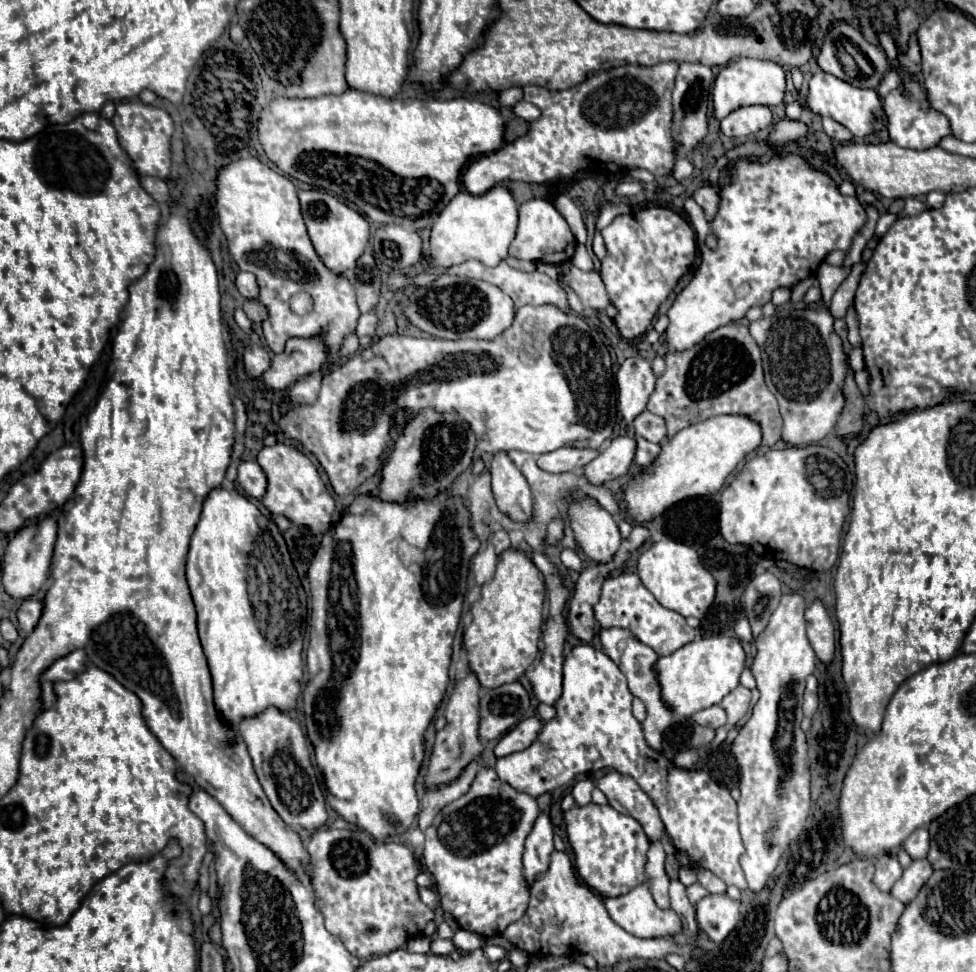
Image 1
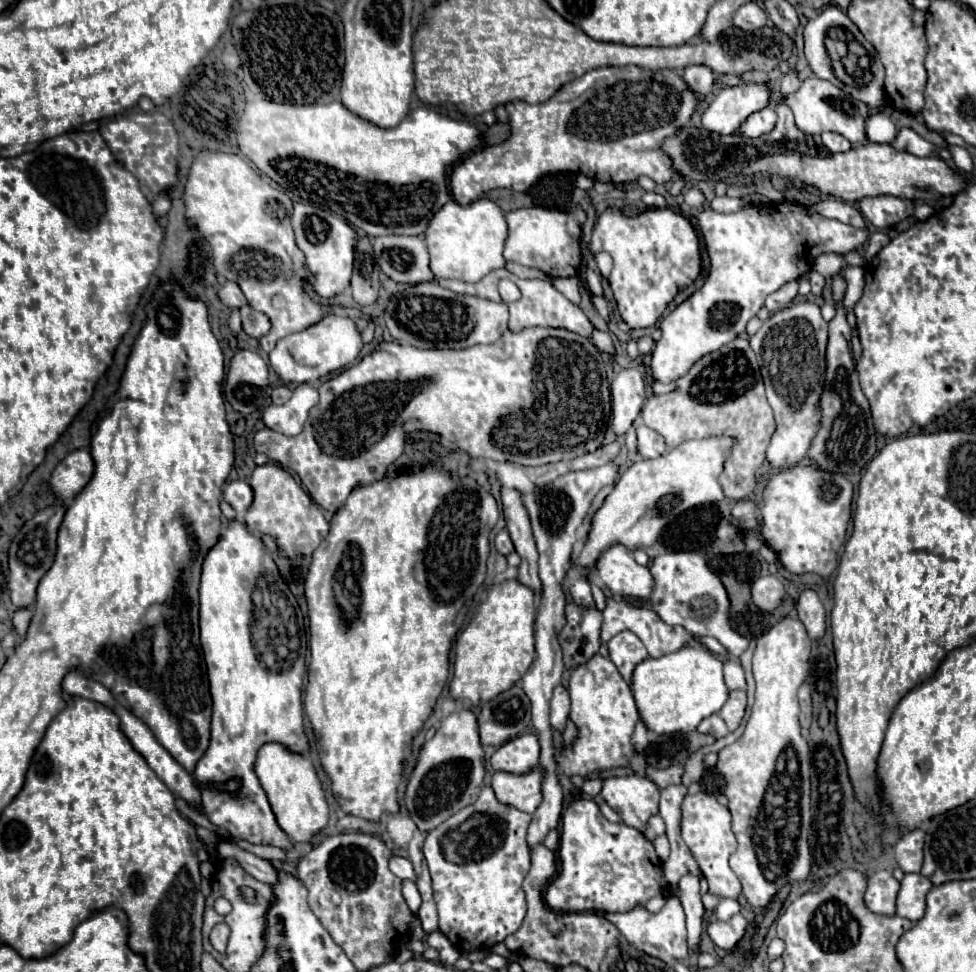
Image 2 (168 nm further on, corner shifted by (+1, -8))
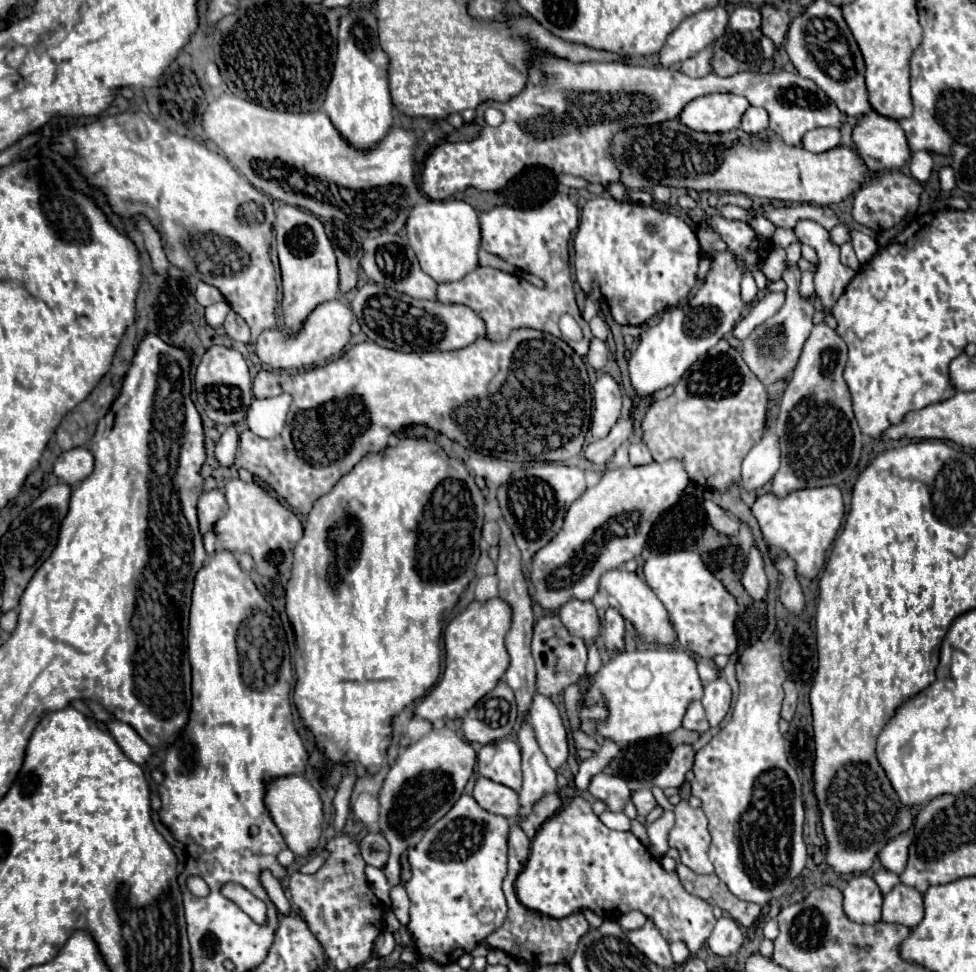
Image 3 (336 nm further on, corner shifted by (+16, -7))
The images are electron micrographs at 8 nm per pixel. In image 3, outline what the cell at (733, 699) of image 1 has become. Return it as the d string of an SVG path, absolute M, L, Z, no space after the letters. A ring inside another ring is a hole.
M724 677L712 681L704 687L702 705L706 709L706 717L708 717L710 727L718 727L720 721L726 717L726 713L730 709L730 699L732 699L732 689Z

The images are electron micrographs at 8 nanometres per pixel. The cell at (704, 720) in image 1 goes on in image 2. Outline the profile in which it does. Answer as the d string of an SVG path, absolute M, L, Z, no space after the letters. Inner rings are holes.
M711 714L709 718L705 718L705 720L699 724L697 730L699 730L699 732L705 732L705 734L713 734L715 738L723 738L723 736L729 734L729 730L727 730L727 726L723 724L723 720L721 720L719 714Z

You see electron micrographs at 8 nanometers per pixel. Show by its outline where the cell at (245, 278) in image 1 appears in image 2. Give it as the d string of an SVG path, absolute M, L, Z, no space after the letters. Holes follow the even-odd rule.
M225 282L225 284L219 288L217 296L219 296L219 300L221 300L225 306L229 306L229 308L241 308L241 306L247 304L241 288L239 288L235 282Z

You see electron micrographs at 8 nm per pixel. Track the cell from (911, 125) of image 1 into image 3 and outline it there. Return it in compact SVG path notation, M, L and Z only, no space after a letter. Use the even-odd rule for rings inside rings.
M870 111L856 125L856 143L858 153L870 171L884 171L892 167L902 167L910 157L906 135L898 121Z

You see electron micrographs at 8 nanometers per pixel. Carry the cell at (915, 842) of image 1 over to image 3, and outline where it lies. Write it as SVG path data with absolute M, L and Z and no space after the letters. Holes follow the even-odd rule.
M900 833L896 835L894 839L890 839L882 851L880 851L880 861L882 865L892 871L892 873L902 873L904 867L906 867L906 859L908 859L908 845L912 843L912 839L906 835L906 833Z

